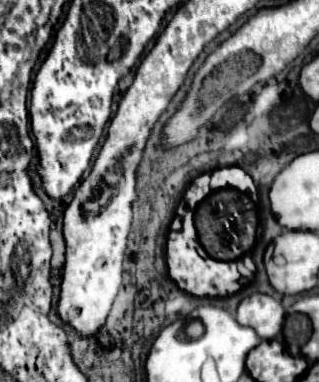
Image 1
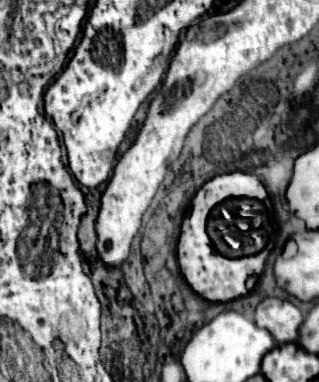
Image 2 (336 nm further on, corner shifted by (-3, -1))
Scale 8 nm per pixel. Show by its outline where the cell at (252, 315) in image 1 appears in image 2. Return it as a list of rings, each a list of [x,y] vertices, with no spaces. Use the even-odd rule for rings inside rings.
[[[267,297],[257,305],[255,323],[267,329],[277,343],[291,343],[297,339],[303,315],[293,303],[285,299]]]

